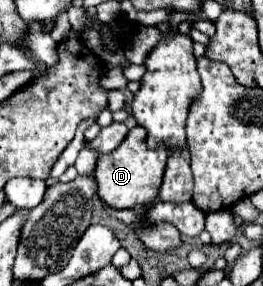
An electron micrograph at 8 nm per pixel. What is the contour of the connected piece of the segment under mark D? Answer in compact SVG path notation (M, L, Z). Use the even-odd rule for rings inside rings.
M137 125L129 131L123 145L119 145L115 153L107 153L107 157L97 159L95 181L99 187L97 193L103 203L115 209L129 209L139 205L151 205L157 199L169 151L165 145L159 145L157 149L149 149L145 139L147 139L145 129Z

